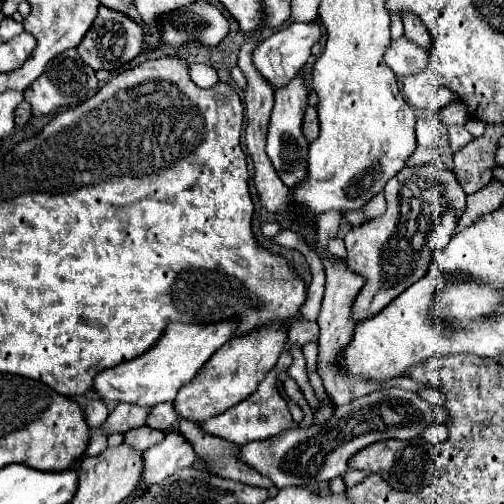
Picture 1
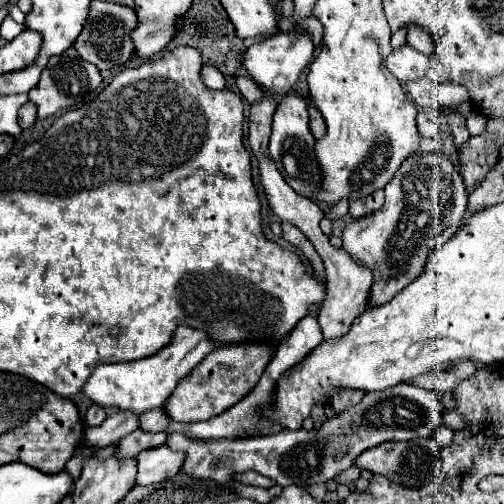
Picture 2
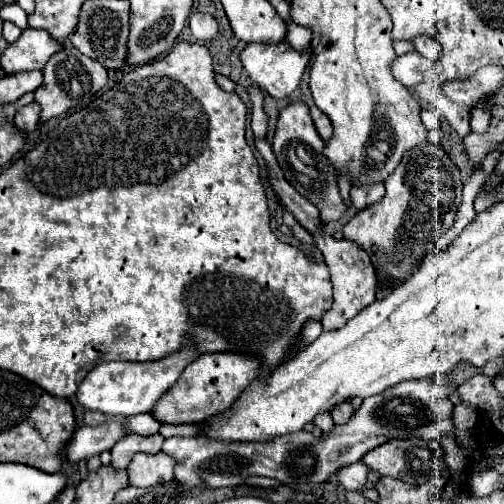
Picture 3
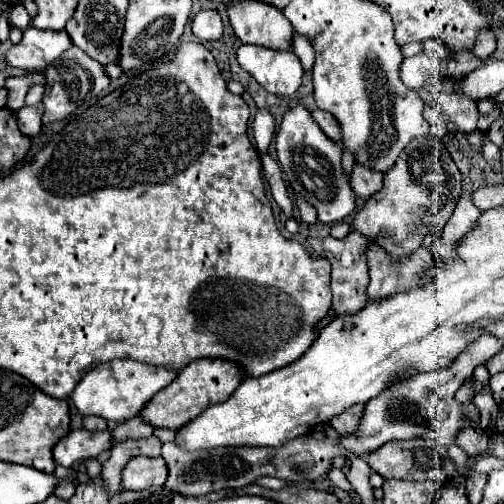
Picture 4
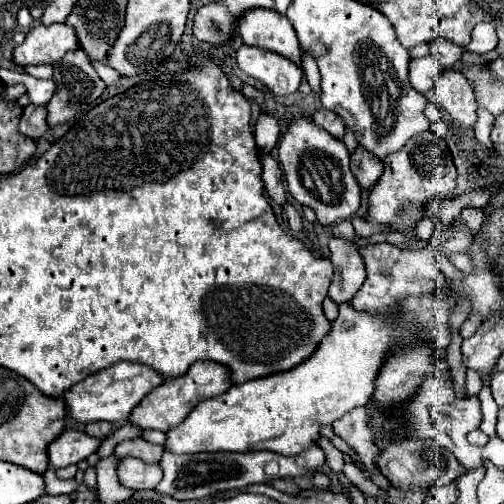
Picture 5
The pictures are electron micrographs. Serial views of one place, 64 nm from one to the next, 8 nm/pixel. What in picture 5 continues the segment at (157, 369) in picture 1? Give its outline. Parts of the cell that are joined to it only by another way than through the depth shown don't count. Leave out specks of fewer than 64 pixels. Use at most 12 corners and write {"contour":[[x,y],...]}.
{"contour":[[120,362],[64,392],[78,424],[126,422],[164,378]]}

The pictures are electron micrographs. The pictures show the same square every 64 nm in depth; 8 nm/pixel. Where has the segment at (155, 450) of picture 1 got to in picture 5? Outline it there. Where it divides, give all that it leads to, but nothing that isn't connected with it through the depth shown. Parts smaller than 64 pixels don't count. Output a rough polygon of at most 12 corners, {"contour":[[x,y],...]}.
{"contour":[[136,458],[116,464],[118,480],[132,490],[154,488],[162,480],[158,464]]}

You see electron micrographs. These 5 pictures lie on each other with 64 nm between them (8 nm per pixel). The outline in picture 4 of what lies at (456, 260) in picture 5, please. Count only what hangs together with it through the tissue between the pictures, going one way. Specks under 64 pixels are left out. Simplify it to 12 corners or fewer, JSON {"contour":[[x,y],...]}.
{"contour":[[464,192],[454,214],[444,226],[440,258],[454,259],[452,244],[478,224],[482,212]]}

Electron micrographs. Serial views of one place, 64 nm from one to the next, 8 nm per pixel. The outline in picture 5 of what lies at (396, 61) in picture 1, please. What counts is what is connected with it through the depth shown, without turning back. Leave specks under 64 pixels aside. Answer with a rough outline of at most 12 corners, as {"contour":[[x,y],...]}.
{"contour":[[432,56],[410,62],[410,84],[418,92],[432,92],[442,66]]}

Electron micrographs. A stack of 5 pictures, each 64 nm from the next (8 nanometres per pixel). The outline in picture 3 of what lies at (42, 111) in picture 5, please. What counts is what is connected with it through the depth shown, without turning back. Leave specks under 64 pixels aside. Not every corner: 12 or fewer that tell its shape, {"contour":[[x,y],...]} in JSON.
{"contour":[[36,102],[22,106],[14,124],[22,132],[34,132],[40,120]]}

